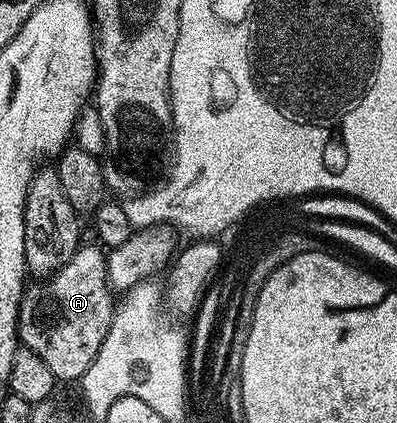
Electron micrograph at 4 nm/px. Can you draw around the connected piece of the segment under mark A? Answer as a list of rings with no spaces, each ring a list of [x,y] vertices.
[[[81,245],[61,270],[50,278],[33,281],[20,298],[19,345],[41,358],[61,383],[83,379],[86,368],[98,356],[98,348],[102,348],[102,340],[106,340],[106,332],[110,332],[114,294],[106,276],[107,263],[99,245]]]

